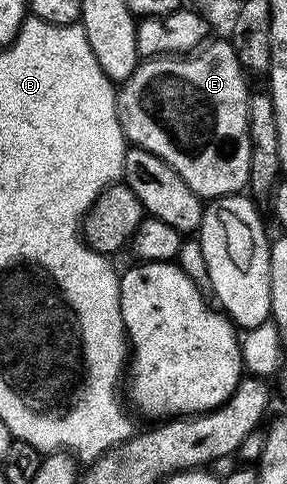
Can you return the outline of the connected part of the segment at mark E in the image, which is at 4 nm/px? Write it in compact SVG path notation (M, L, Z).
M221 39L221 41L210 40L200 49L195 49L188 55L166 55L142 60L136 71L131 75L131 79L120 82L117 89L117 114L119 115L119 123L125 132L126 142L130 146L143 151L151 151L156 157L163 159L163 163L171 166L181 176L183 183L187 183L187 187L191 187L191 191L195 191L195 195L199 198L230 197L233 193L241 193L249 184L249 168L251 167L251 143L249 142L249 95L251 86L245 80L247 80L247 74L242 69L232 45L225 39Z

